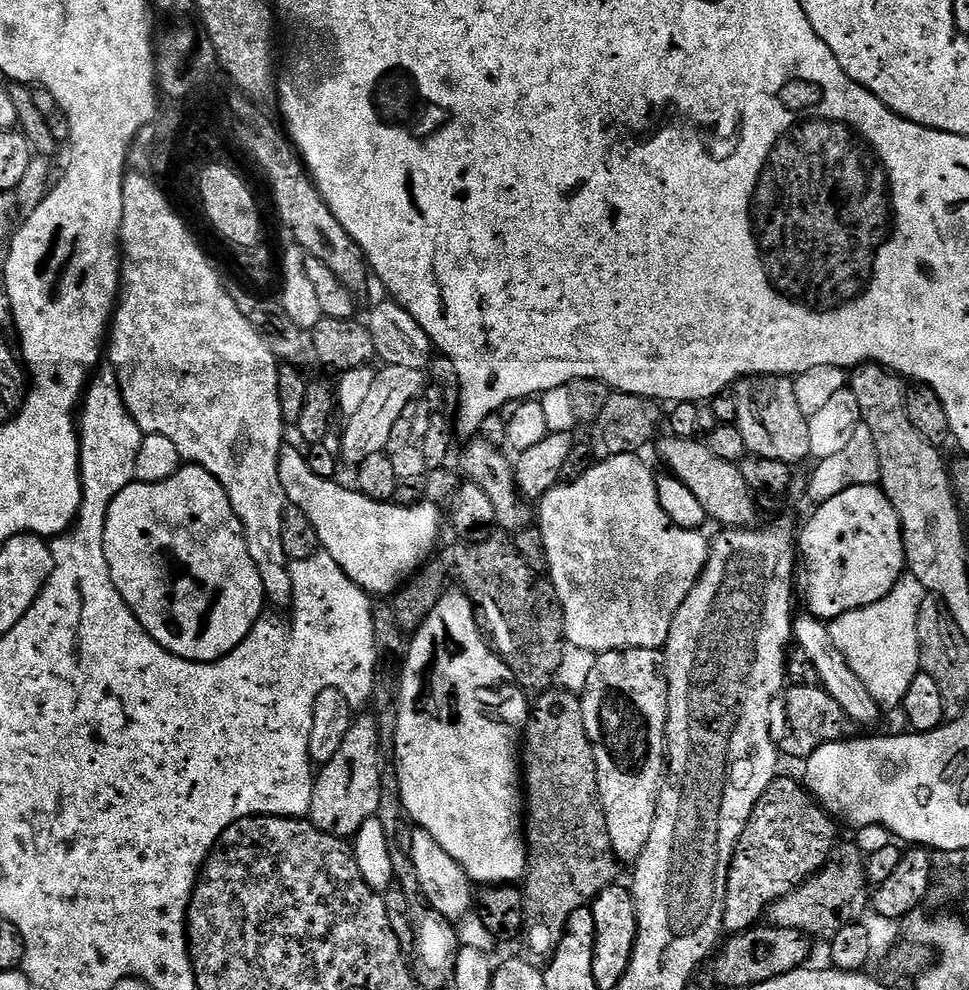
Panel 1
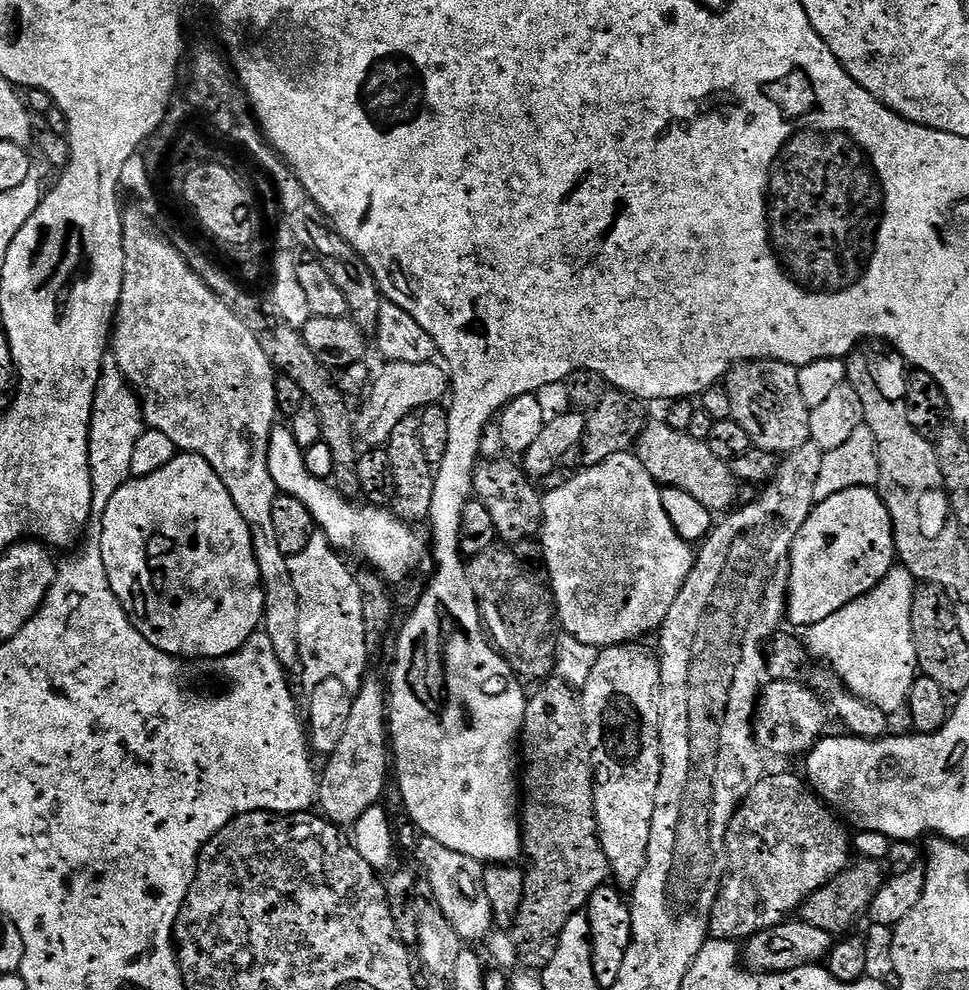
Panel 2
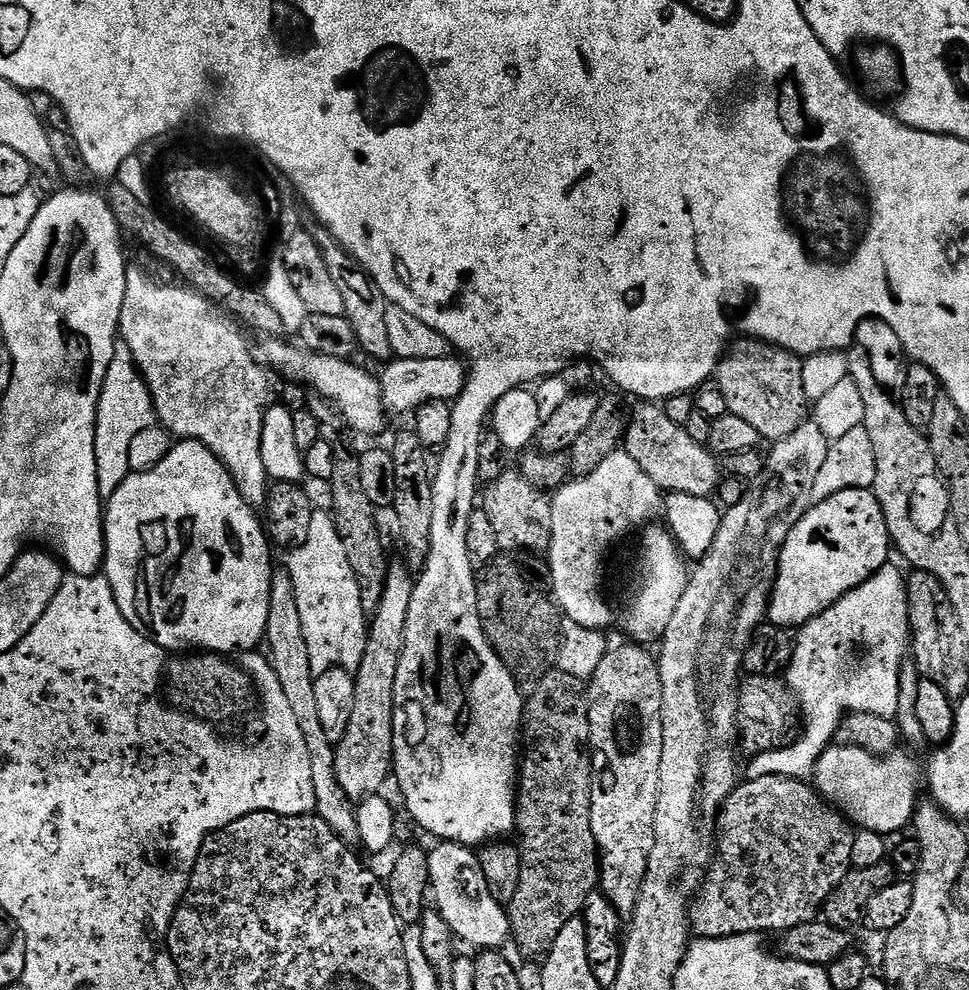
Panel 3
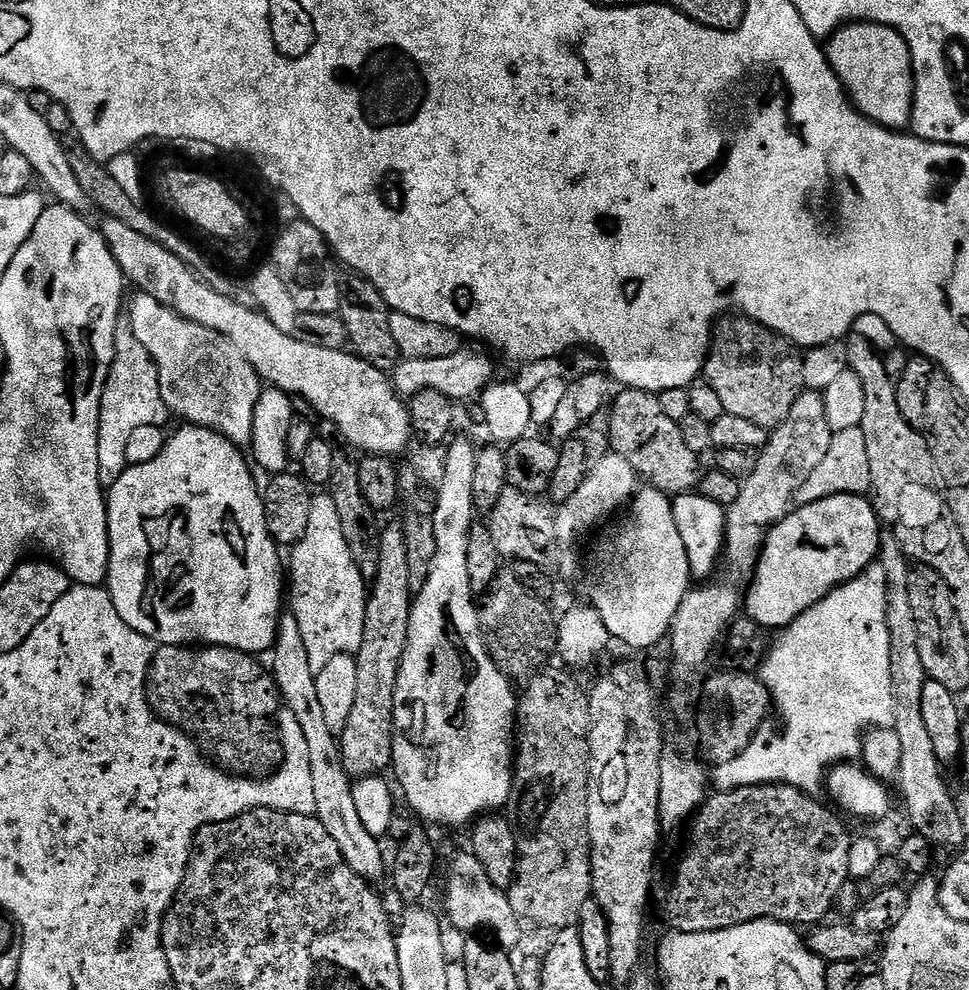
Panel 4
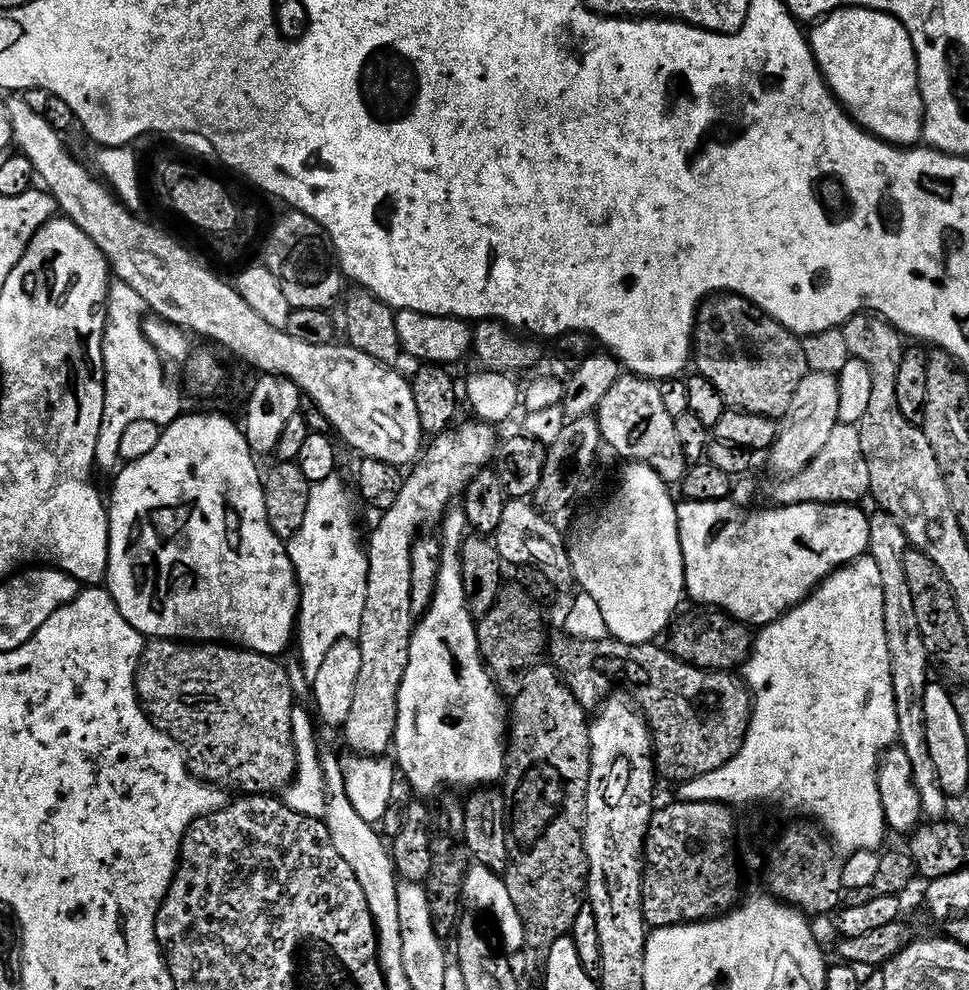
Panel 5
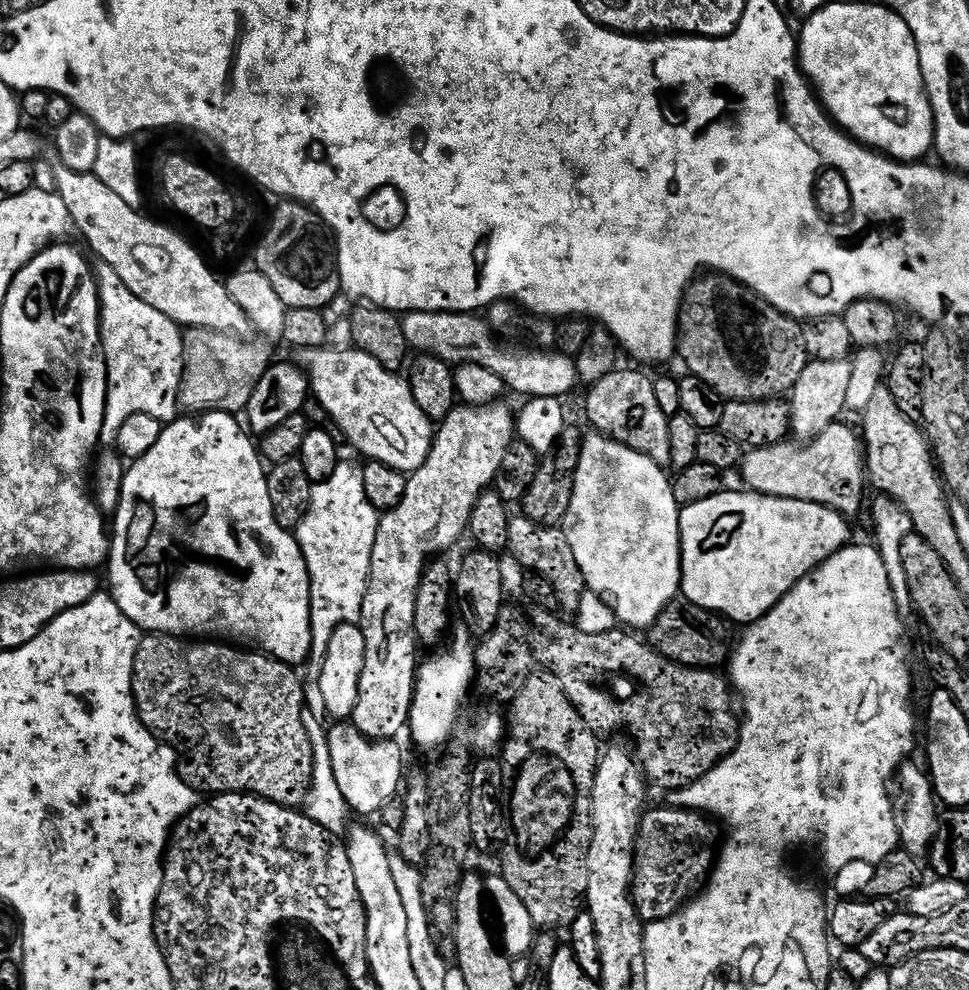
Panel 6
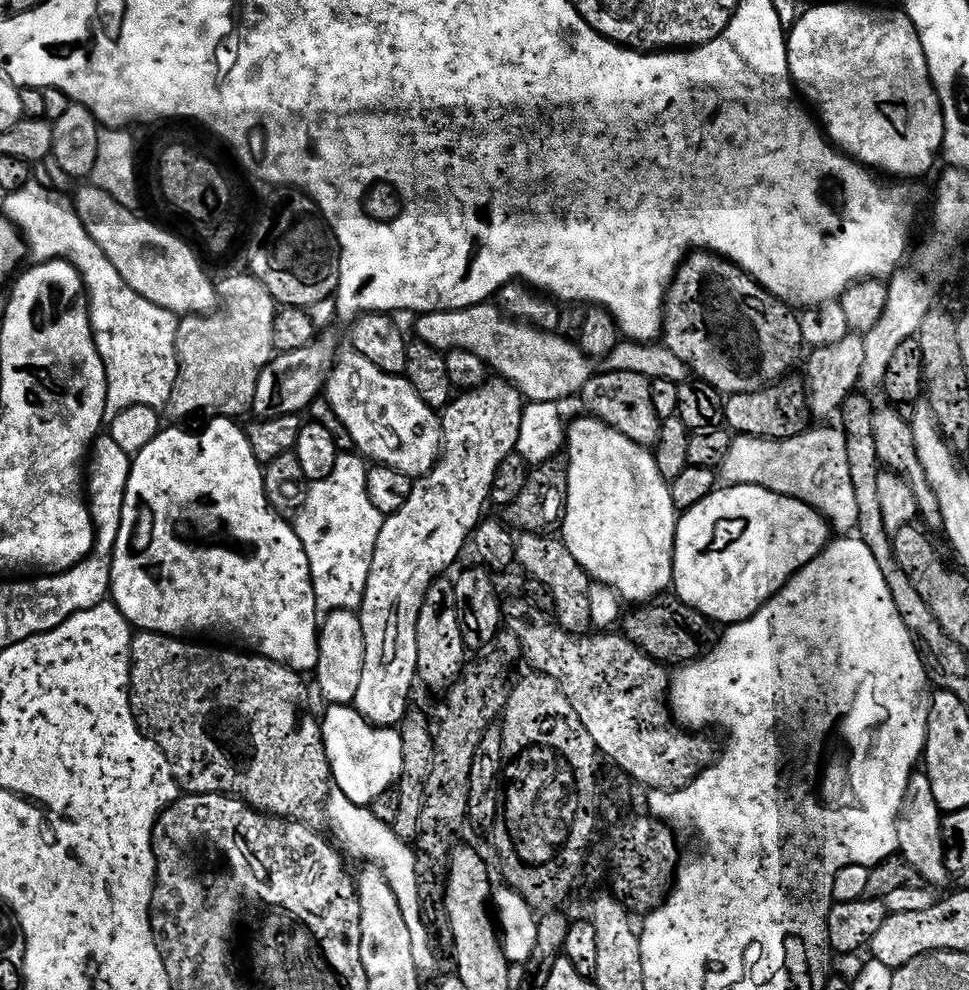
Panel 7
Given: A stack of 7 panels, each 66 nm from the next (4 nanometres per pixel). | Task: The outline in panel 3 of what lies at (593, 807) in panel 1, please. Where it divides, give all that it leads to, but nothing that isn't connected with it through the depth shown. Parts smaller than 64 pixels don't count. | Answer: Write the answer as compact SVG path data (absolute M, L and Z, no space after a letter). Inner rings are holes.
M557 670L550 671L542 677L541 680L535 681L532 692L532 697L527 697L524 705L524 720L532 728L540 728L544 724L544 720L552 720L548 724L548 728L552 732L556 732L560 728L560 732L564 736L555 736L554 733L548 732L545 736L536 736L532 740L532 749L528 753L523 753L522 763L518 768L518 791L516 794L516 826L514 829L515 835L520 835L518 839L518 847L520 850L520 857L522 858L522 882L518 882L518 894L514 894L511 904L507 905L506 911L508 914L508 921L512 924L511 939L518 942L518 946L522 950L525 958L543 958L547 956L548 951L554 946L554 938L558 938L558 930L562 930L562 926L566 926L566 922L577 919L583 913L584 903L586 898L590 898L590 894L597 891L600 883L600 857L596 850L596 839L594 838L594 830L590 826L590 806L592 805L592 789L594 787L594 764L588 756L584 753L584 748L576 739L579 738L580 732L582 736L581 722L588 719L588 705L586 700L585 685L576 677L571 677L570 674L562 673Z

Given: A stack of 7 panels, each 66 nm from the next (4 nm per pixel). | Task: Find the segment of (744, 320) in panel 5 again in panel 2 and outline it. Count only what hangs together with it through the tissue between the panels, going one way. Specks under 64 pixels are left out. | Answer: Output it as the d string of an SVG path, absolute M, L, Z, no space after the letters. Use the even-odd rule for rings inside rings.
M749 360L728 371L722 381L730 394L732 419L750 434L752 446L764 452L787 454L810 440L810 409L798 390L800 369L781 360Z

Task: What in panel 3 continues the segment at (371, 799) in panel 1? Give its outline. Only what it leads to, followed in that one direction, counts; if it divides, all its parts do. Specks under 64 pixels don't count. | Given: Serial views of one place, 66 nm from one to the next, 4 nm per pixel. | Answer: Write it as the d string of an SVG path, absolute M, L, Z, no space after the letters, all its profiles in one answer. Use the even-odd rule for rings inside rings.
M393 563L388 569L381 605L368 625L368 641L362 654L362 662L354 670L354 710L350 713L350 726L346 726L344 737L335 745L334 762L338 786L342 786L348 799L353 802L359 802L366 796L377 795L387 780L389 783L394 772L394 682L398 674L398 662L402 658L406 618L410 614L413 587L413 573L409 572L403 563Z

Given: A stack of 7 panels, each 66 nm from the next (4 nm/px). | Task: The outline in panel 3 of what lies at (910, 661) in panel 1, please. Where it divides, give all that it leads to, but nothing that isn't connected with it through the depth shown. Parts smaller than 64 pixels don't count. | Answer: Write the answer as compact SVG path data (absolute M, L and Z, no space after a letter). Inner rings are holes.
M889 562L862 586L850 590L822 614L795 633L786 683L800 706L802 731L786 748L751 757L747 775L811 777L818 758L842 728L843 710L895 710L898 706L900 667L910 648L908 581Z

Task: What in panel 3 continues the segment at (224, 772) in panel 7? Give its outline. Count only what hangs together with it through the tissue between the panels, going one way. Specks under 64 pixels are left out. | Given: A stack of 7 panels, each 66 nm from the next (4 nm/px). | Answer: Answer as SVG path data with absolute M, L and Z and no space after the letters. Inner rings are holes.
M184 654L173 660L176 661L173 664L171 661L166 668L166 700L171 707L213 726L220 726L223 720L235 714L236 708L251 700L253 703L252 677L239 663L231 664L228 661L231 659L220 654Z

